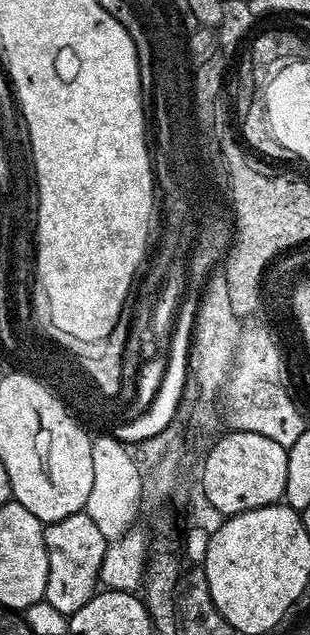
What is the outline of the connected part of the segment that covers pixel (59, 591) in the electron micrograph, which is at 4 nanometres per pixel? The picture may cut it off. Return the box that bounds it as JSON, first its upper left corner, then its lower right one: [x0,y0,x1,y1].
[44,513,109,617]

